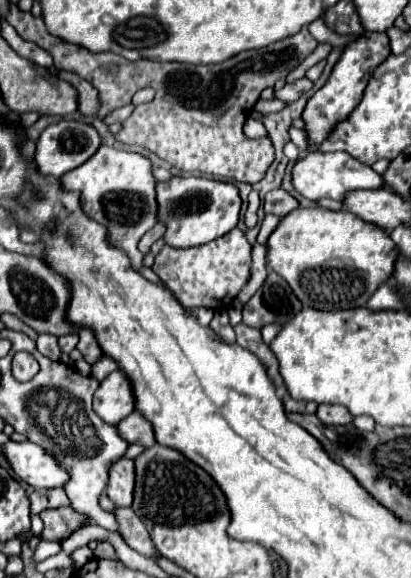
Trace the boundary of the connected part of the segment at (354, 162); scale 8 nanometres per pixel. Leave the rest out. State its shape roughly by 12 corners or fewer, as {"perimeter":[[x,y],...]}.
{"perimeter":[[311,152],[293,166],[295,190],[345,200],[383,178],[345,152]]}

